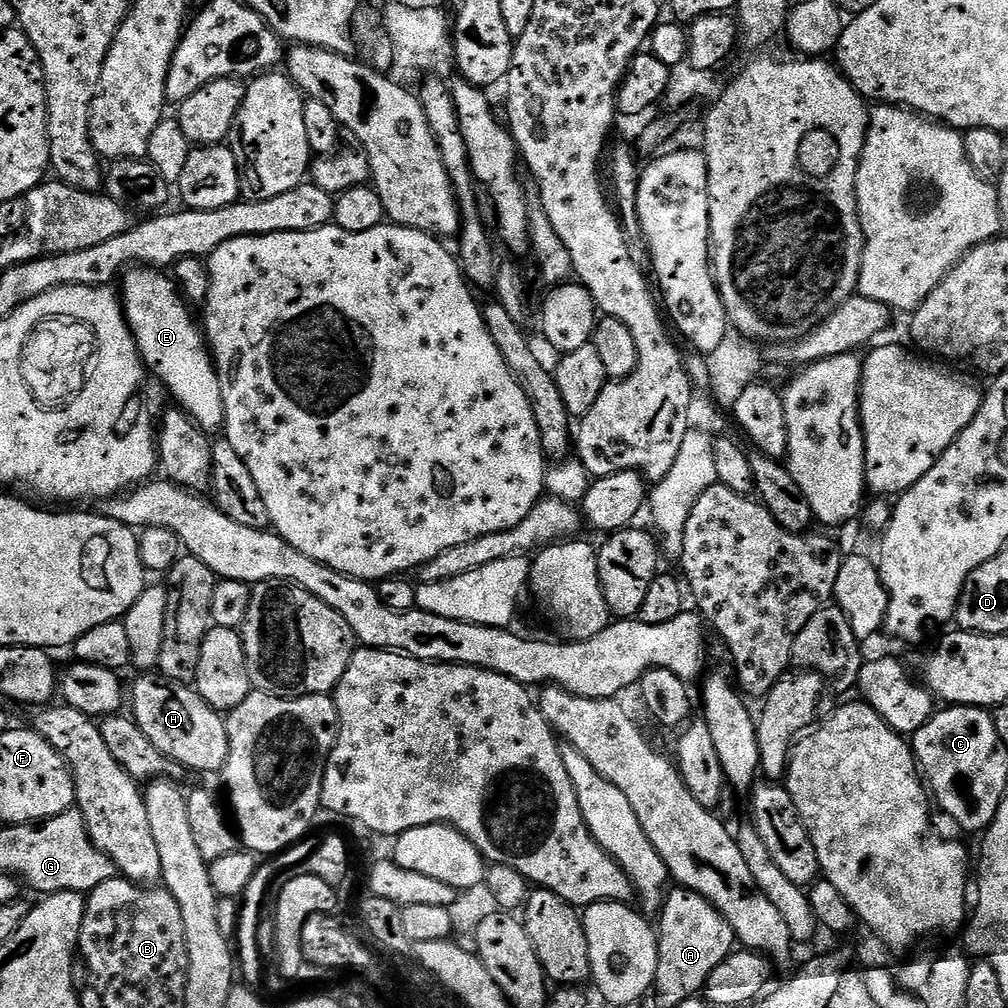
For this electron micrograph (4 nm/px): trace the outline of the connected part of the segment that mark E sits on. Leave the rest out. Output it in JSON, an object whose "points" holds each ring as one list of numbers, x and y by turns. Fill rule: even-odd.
{"points":[[136,266,125,271,122,276,124,280,124,292,122,291,122,303,124,306,124,317,128,319,128,325,140,356,144,359,145,369,152,372,177,396,179,407,188,412,196,421,199,428,209,434,219,433,224,426,224,399,222,398,222,386,216,373,216,365,212,359,211,351,206,343,205,333,201,325,192,321,188,313,190,304,181,293,181,289,171,275,163,271,149,268,147,266]]}

